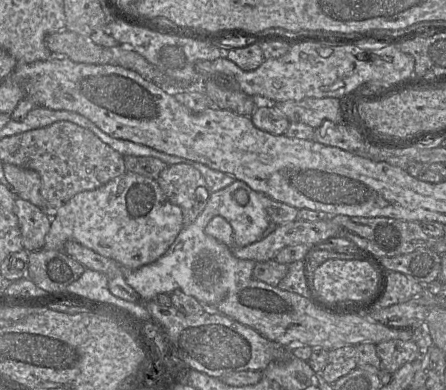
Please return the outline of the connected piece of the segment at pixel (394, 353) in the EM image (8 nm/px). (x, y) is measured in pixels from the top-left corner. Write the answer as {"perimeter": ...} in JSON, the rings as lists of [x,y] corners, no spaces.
{"perimeter":[[[415,340],[383,341],[377,344],[376,349],[383,373],[391,374],[420,356],[420,349]]]}

